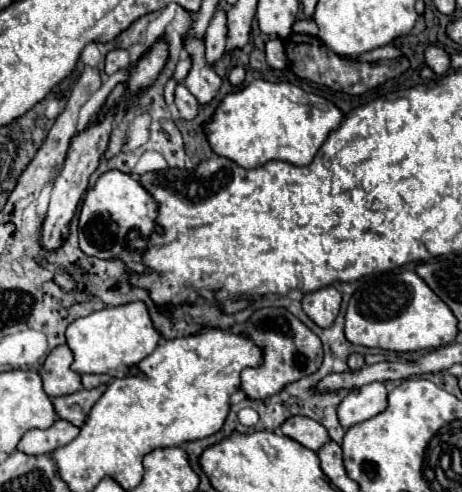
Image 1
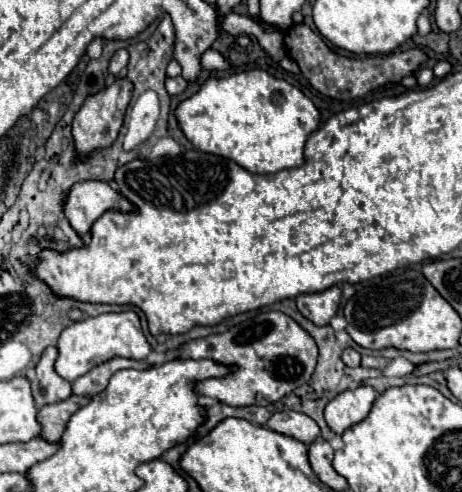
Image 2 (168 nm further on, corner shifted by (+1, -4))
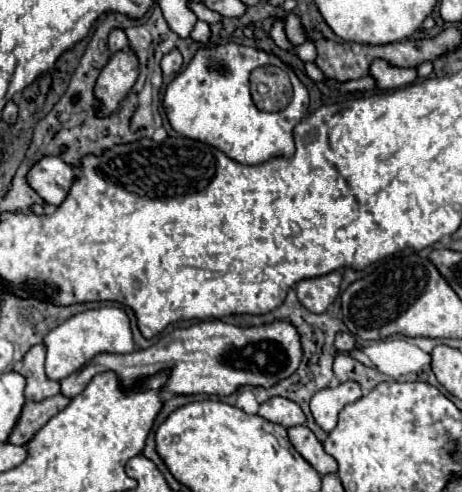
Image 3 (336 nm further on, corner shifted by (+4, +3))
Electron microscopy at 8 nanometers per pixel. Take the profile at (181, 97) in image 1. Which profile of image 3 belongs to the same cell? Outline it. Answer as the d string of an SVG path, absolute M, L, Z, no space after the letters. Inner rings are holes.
M175 49L171 53L167 53L161 61L161 71L163 75L177 75L181 71L181 65L183 65L183 57L181 53Z

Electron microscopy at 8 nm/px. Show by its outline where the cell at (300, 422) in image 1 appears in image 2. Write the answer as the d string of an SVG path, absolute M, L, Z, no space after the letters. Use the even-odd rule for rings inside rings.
M292 410L272 414L266 426L280 434L292 436L304 444L310 444L320 436L320 428L316 428L314 420L308 420L308 416L304 416L302 412L292 412Z

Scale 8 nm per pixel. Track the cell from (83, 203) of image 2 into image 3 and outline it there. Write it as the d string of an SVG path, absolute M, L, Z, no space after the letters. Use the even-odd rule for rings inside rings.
M43 157L27 175L29 185L45 199L45 203L57 207L69 195L75 181L73 167L59 157Z

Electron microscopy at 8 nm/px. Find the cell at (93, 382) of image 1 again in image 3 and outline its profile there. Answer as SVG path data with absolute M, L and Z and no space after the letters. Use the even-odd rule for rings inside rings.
M205 321L205 323L197 323L193 327L187 329L175 329L167 335L163 335L155 345L151 345L149 349L139 349L135 353L99 353L97 357L93 357L89 363L85 363L85 367L81 367L79 371L75 371L73 375L65 377L61 381L61 393L65 397L75 397L79 395L87 383L103 371L115 371L123 383L123 387L131 387L135 381L153 375L157 371L169 369L169 379L165 383L165 391L173 391L179 395L217 395L217 397L227 397L231 393L235 393L237 389L251 385L251 387L273 387L279 381L291 377L297 367L301 365L301 357L303 357L303 349L301 349L301 335L297 333L297 327L289 321L273 321L273 323L265 323L265 325L253 325L253 327L237 327L237 325L229 325L223 321Z

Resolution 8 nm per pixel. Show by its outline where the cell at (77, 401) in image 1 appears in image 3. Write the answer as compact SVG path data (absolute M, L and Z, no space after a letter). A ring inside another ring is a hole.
M55 395L55 397L49 397L45 401L27 401L25 407L23 407L23 413L19 417L19 423L15 425L9 441L15 443L15 445L27 445L35 433L53 417L57 415L61 409L67 407L71 399L65 397L65 395Z

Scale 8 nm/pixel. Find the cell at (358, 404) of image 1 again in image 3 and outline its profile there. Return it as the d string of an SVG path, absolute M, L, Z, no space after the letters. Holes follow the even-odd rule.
M347 381L335 389L327 387L327 389L321 389L319 393L315 393L311 399L311 413L317 421L317 425L327 433L331 429L335 429L339 411L345 405L361 399L361 395L363 395L361 385L357 385L357 381Z

